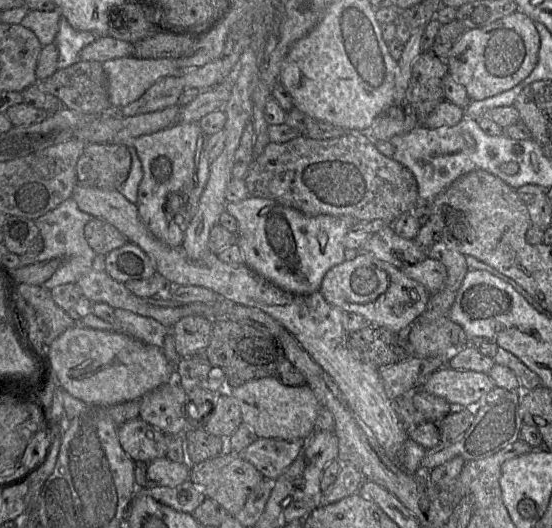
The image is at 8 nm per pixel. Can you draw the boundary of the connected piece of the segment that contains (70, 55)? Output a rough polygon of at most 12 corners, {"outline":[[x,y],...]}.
{"outline":[[61,16],[53,43],[58,69],[79,61],[97,35],[74,29]]}

